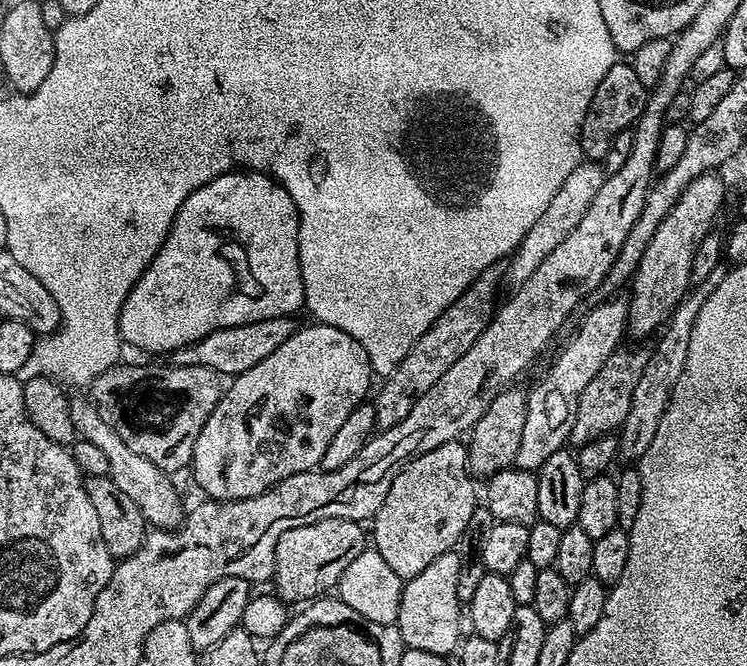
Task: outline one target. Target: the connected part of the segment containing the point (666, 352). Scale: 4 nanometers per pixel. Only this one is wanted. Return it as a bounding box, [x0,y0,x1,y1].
[617,260,730,462]

